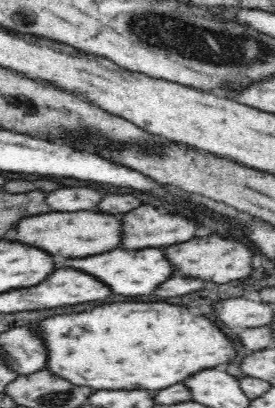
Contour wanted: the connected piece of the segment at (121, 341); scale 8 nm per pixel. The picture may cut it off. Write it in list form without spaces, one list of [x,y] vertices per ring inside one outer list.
[[[166,302],[104,304],[90,312],[46,318],[32,324],[32,328],[40,334],[38,337],[46,346],[46,369],[76,386],[88,386],[94,390],[162,390],[204,368],[232,362],[236,356],[232,340],[214,322]]]

